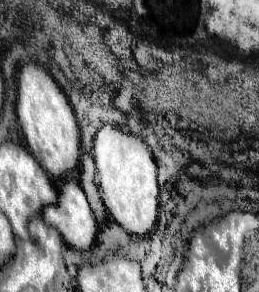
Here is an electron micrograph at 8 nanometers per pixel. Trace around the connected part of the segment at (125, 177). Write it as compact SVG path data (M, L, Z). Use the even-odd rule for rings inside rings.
M103 126L93 142L93 158L95 184L111 220L115 220L131 236L149 236L157 226L159 186L155 158L147 150L143 140L123 128Z

